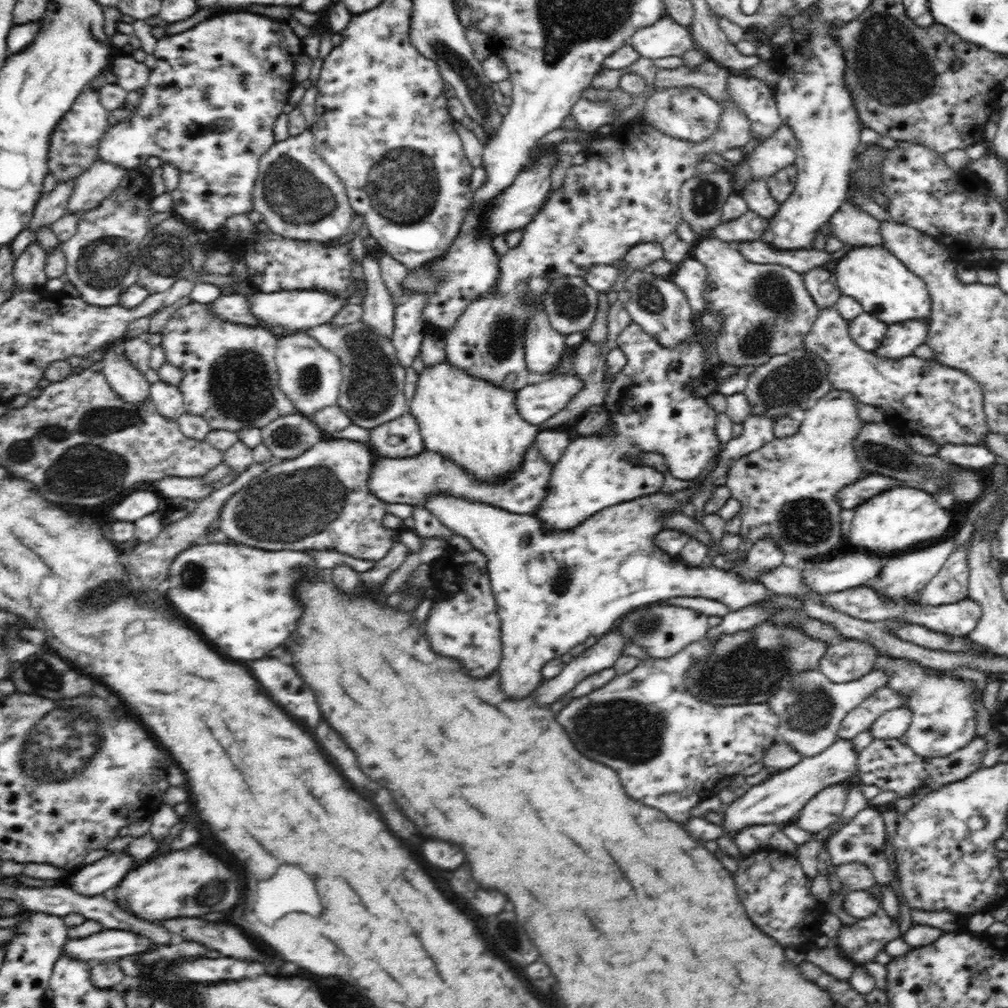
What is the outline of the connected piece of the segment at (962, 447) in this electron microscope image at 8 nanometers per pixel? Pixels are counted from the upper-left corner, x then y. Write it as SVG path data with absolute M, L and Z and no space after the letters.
M946 443L939 447L938 455L949 463L976 470L982 470L987 466L994 466L998 459L997 454L984 444Z

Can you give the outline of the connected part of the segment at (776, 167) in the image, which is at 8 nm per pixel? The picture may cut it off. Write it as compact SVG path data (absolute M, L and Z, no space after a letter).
M782 123L771 135L754 148L748 158L752 179L768 180L796 159L798 142L788 125Z

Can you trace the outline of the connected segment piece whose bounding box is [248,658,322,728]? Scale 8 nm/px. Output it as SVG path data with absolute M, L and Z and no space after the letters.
M262 658L248 664L254 678L262 684L266 694L278 702L286 712L298 718L302 724L316 728L322 720L316 696L306 688L296 670L276 658Z

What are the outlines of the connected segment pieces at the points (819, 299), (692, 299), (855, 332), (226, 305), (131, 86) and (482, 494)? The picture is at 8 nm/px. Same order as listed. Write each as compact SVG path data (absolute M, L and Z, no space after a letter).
M824 267L807 270L803 274L803 282L810 296L822 310L837 303L843 294L837 286L834 272Z
M687 256L676 267L672 280L687 296L695 317L698 317L707 306L704 299L706 267L702 261L692 256Z
M863 312L849 321L848 332L858 347L874 351L885 339L887 327L882 320Z
M232 293L231 295L221 295L212 302L210 311L216 317L226 319L226 321L253 327L256 327L256 324L258 324L258 319L250 311L250 301L243 294Z
M114 56L110 72L116 75L116 84L126 91L143 88L148 84L150 68L145 63L136 61L132 56Z
M532 443L523 454L521 465L509 479L498 481L498 484L483 484L482 481L476 481L468 471L456 467L454 460L438 452L424 449L411 457L378 459L374 462L368 482L372 495L384 500L387 505L402 503L422 506L430 496L440 493L503 508L514 514L536 515L550 486L552 468L553 466L544 459L536 444Z

